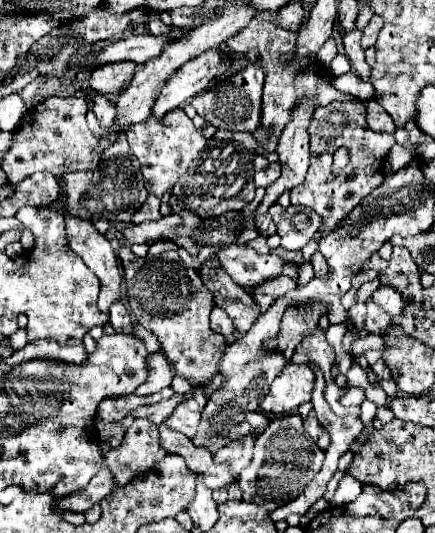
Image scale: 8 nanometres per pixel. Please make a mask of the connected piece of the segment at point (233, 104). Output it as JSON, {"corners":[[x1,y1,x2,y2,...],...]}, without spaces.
{"corners":[[248,65,236,75,230,75,210,87,206,93,194,97,190,105,196,109,198,115,202,115,206,121,210,121,216,129,228,129,228,131,254,131,260,125,260,103,262,103,262,83,264,83,264,71,260,67]]}

